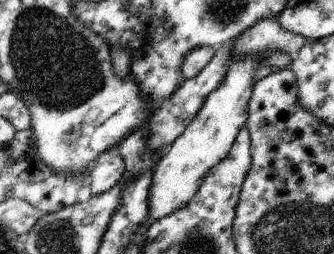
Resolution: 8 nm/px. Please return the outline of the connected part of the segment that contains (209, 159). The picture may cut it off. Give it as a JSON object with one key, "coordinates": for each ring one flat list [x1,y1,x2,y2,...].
{"coordinates":[[278,17,256,21,254,27,242,31,240,37,230,42,232,49,236,49,236,59,232,61,227,79,216,91,208,95,199,115,192,120,186,131,172,142,155,168,150,191,152,222,171,216,178,209,184,209,190,204,207,179,208,173,230,155,235,140,250,119,250,101,255,85,254,71,259,68,262,55,272,49,284,49,284,53,290,53,291,57,295,58,308,42,304,36,290,33,280,25]]}

